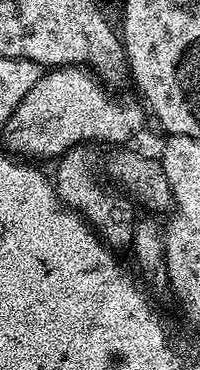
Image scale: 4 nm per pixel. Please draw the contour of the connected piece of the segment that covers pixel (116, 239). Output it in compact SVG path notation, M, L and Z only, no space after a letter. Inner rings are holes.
M84 143L75 145L68 153L64 153L58 158L59 165L53 172L53 184L55 193L59 200L67 206L68 209L75 210L82 215L83 220L112 247L130 246L131 236L135 230L137 212L130 205L128 198L122 192L114 193L111 189L103 186L103 181L99 178L99 173L95 168L99 165L99 153L94 144Z

